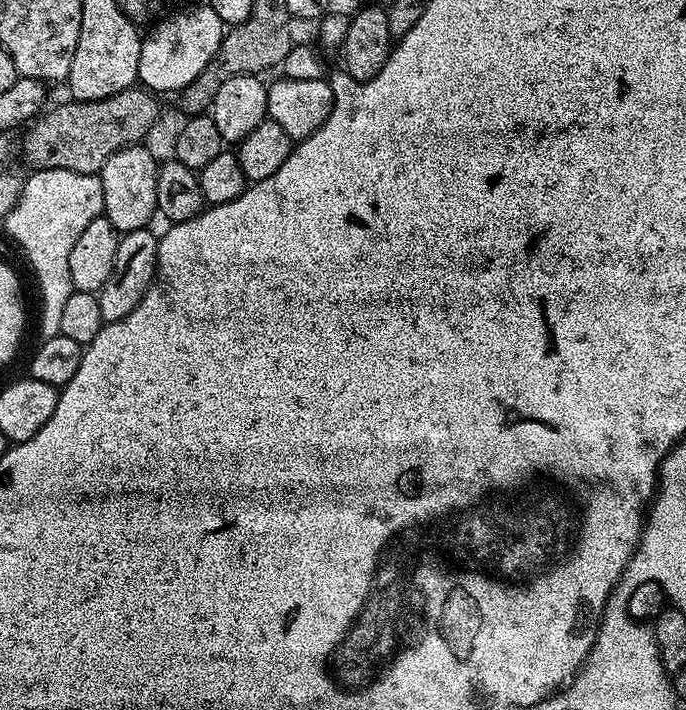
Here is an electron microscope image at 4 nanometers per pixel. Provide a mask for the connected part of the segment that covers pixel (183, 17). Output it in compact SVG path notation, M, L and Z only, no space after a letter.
M210 4L182 8L162 19L152 32L149 35L147 33L141 41L138 58L139 83L156 94L161 94L160 92L173 92L174 94L183 91L183 88L192 82L216 56L217 50L224 40L225 31L224 20L214 13Z

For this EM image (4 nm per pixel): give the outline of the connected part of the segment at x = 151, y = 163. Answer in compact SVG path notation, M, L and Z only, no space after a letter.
M143 143L133 144L131 148L118 150L102 166L98 173L104 195L104 215L107 216L117 232L133 232L151 225L152 215L157 215L156 183L158 182L158 160Z

